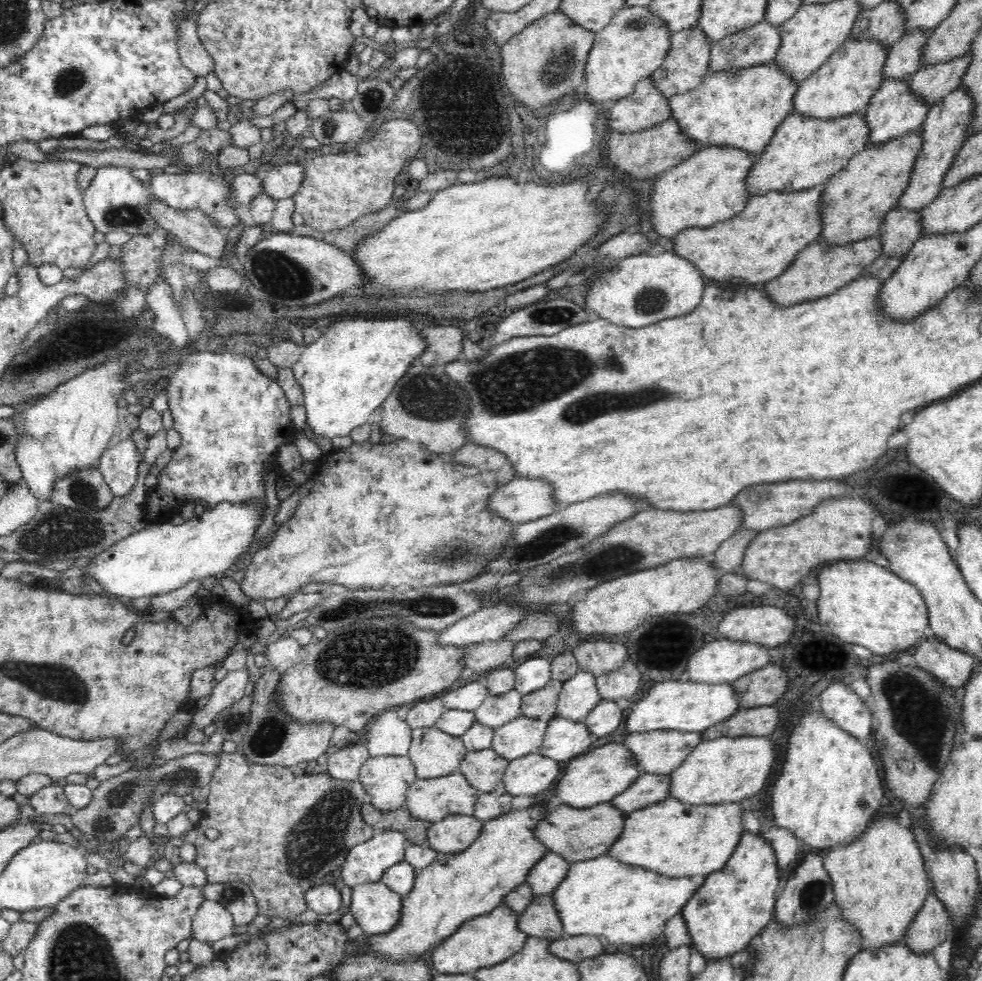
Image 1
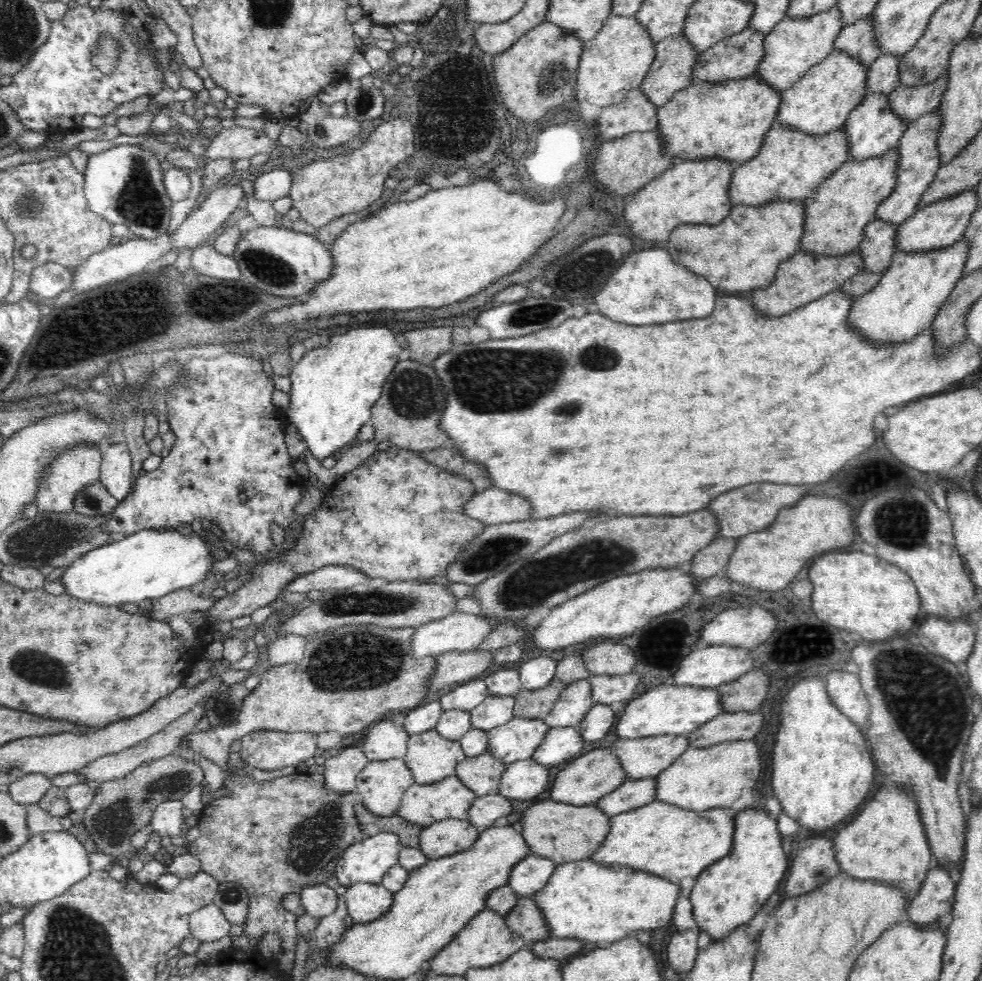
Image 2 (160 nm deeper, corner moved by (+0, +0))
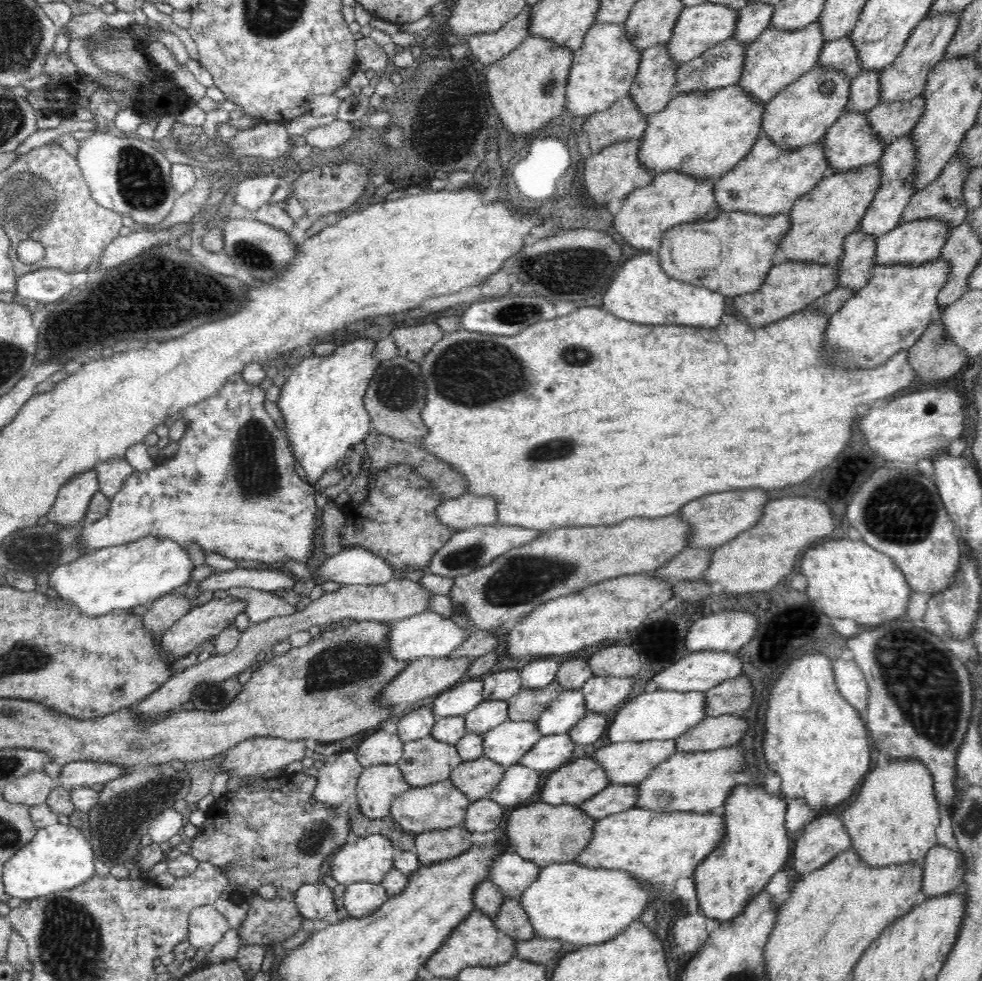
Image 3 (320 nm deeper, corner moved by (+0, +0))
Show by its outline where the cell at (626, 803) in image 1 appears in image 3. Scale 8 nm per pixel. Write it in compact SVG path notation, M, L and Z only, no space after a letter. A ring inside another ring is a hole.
M610 783L604 790L577 807L592 818L604 818L604 816L611 814L618 814L622 810L628 810L628 808L635 806L637 786L638 783L634 785Z

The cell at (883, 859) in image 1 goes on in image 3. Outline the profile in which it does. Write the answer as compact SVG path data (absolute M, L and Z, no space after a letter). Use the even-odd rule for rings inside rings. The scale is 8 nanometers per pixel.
M890 759L886 766L875 764L866 774L856 800L842 813L842 823L850 833L854 851L872 867L908 862L922 865L926 853L938 845L936 828L941 819L932 773L918 759Z

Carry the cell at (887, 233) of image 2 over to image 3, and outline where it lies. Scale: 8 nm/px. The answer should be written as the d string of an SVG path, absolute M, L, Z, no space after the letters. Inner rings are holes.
M856 231L846 236L837 263L837 286L859 291L875 267L876 237Z

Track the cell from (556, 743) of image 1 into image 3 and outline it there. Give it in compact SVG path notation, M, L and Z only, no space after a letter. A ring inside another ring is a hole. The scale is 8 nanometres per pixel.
M568 733L540 737L534 746L519 760L520 766L532 770L555 770L564 765L572 754L574 742Z

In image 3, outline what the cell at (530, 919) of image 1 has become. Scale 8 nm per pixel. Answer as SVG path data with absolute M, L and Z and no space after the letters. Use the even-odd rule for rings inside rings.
M506 898L492 917L494 926L516 940L530 940L535 932L518 898Z

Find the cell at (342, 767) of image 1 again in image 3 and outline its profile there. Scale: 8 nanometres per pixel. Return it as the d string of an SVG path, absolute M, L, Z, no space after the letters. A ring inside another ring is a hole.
M345 751L330 758L317 773L317 785L313 799L328 806L340 806L342 802L357 793L357 782L363 766L352 751Z

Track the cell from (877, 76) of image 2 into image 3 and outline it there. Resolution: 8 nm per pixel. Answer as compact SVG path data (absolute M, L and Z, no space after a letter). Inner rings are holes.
M881 70L860 72L850 83L850 99L845 112L867 113L880 104L879 74Z

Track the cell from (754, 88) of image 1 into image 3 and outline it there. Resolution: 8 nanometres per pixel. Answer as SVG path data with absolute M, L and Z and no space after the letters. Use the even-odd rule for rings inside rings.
M736 85L712 90L692 90L676 95L661 112L647 116L648 126L641 137L639 148L640 165L654 175L676 171L695 178L716 180L733 170L750 152L752 145L761 136L762 116L766 104L750 99L750 95Z

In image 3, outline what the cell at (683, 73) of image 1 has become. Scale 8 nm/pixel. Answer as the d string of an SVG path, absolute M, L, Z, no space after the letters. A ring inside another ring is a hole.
M665 43L641 51L636 78L630 87L630 99L642 115L661 112L676 95L673 90L678 65L672 62Z

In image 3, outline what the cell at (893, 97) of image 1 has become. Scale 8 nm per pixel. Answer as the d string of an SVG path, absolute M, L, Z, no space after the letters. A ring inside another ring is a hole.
M856 111L844 112L838 117L820 141L825 147L826 159L830 160L827 175L858 170L862 166L875 164L882 158L882 153L888 146L870 131L870 121L866 118L866 113L856 113Z

